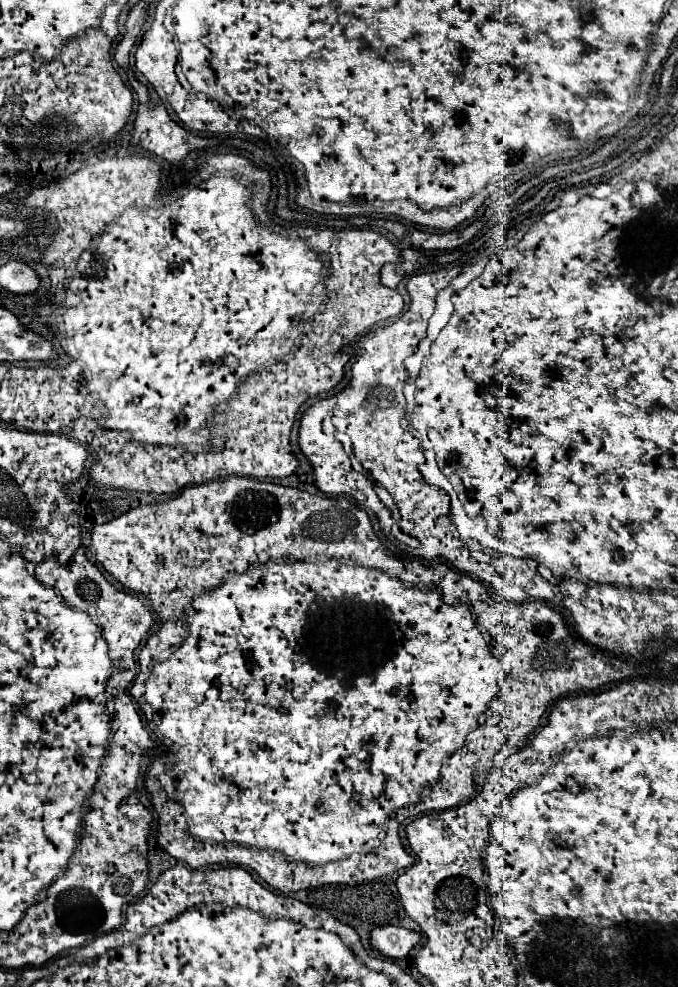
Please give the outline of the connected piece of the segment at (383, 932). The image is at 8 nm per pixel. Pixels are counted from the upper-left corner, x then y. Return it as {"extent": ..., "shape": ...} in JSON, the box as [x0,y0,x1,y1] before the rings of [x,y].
{"extent":[370,925,420,959],"shape":[[[394,925],[376,927],[370,933],[372,949],[390,959],[406,957],[412,951],[412,947],[418,943],[418,939],[420,939],[420,933],[408,931],[404,927],[394,927]]]}

